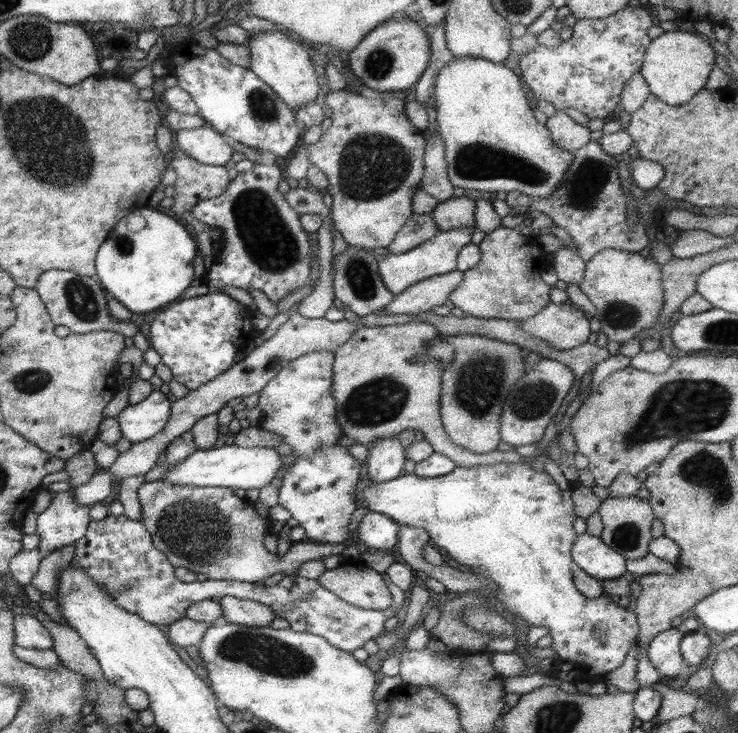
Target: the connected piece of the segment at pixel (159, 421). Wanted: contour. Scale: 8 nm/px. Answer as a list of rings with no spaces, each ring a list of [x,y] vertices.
[[[153,389],[141,402],[127,405],[116,416],[120,436],[131,444],[153,438],[169,419],[171,403],[164,389]]]

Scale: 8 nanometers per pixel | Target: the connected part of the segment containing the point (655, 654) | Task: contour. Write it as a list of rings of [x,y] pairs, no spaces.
[[[671,627],[656,634],[647,646],[649,662],[657,669],[659,677],[676,677],[685,665],[679,650],[682,635],[677,629]]]

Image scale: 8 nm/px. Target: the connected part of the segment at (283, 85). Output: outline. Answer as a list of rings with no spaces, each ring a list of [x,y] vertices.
[[[278,31],[271,33],[249,33],[247,53],[249,53],[248,68],[255,76],[267,84],[269,89],[287,105],[289,110],[297,110],[299,106],[314,102],[320,92],[317,84],[318,75],[313,71],[309,56],[301,46],[300,40],[293,42],[293,38],[285,37]]]

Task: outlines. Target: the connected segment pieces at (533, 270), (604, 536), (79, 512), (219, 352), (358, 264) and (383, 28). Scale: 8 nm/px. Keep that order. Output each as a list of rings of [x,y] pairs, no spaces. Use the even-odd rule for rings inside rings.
[[[499,226],[485,233],[477,245],[480,258],[475,266],[463,271],[463,279],[453,289],[448,299],[464,313],[464,316],[517,321],[537,314],[549,302],[549,285],[543,282],[541,273],[551,268],[547,253],[535,237],[522,233],[518,228]]]
[[[635,496],[626,498],[607,497],[600,502],[597,512],[602,522],[602,531],[599,538],[611,550],[623,555],[626,560],[639,558],[648,553],[648,544],[652,539],[650,526],[653,522],[654,514],[647,501],[643,502],[643,500]]]
[[[49,491],[52,496],[51,503],[37,516],[35,532],[39,539],[37,549],[43,555],[61,546],[74,544],[85,534],[90,521],[89,507],[75,503],[72,491]]]
[[[206,292],[204,295],[175,300],[163,312],[157,312],[150,324],[149,346],[160,356],[160,362],[171,371],[172,379],[183,384],[188,390],[212,381],[234,364],[235,352],[243,350],[256,334],[252,323],[252,312],[222,292]]]
[[[347,245],[337,255],[331,257],[331,278],[334,296],[343,304],[343,308],[349,309],[358,317],[367,316],[375,310],[381,311],[393,299],[393,293],[387,290],[377,271],[379,258],[371,251],[361,247]]]
[[[401,15],[390,18],[374,30],[371,30],[365,37],[361,38],[359,44],[349,51],[348,63],[349,70],[353,76],[362,82],[365,87],[385,94],[394,92],[402,95],[404,89],[408,89],[417,82],[418,78],[423,74],[430,60],[429,38],[423,31],[423,28],[410,18],[403,18]]]

